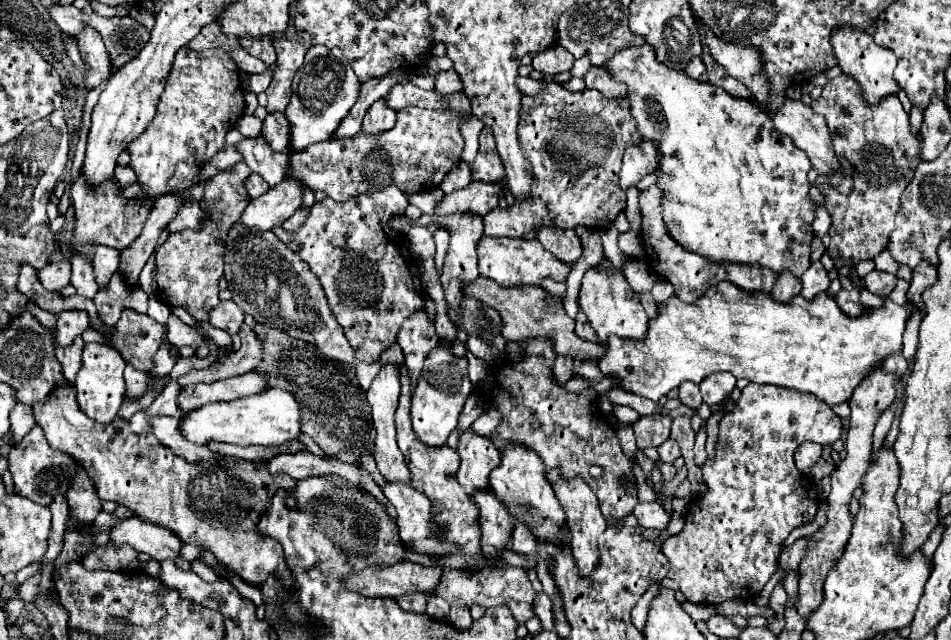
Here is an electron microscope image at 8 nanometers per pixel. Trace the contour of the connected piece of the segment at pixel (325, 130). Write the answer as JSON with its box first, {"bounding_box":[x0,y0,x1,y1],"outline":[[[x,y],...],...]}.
{"bounding_box":[284,46,360,152],"outline":[[[310,46],[302,68],[298,68],[294,74],[292,98],[284,110],[284,116],[290,124],[290,152],[302,152],[302,148],[308,148],[310,144],[330,140],[340,120],[354,106],[358,92],[360,82],[338,48]]]}

